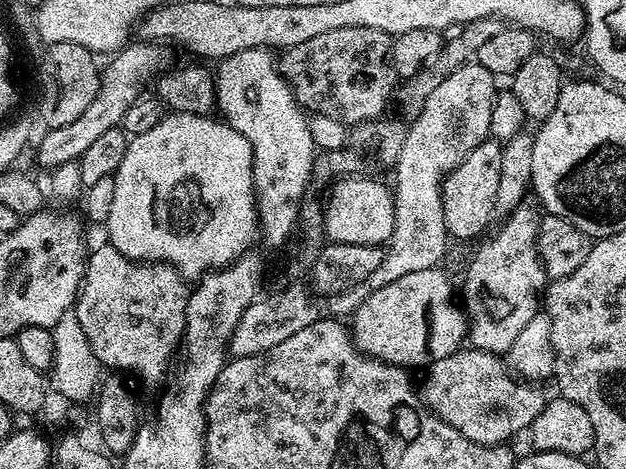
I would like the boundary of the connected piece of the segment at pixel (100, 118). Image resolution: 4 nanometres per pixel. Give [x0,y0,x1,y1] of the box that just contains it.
[37,40,172,168]

